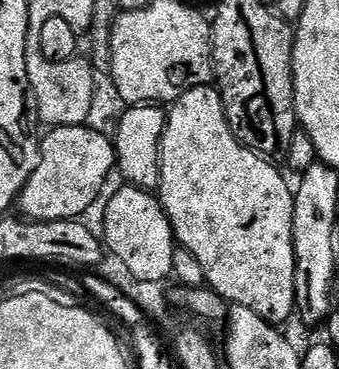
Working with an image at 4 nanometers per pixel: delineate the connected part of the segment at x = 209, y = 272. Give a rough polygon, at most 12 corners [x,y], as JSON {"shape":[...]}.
{"shape":[[220,89],[166,112],[158,199],[207,287],[284,326],[293,189]]}

